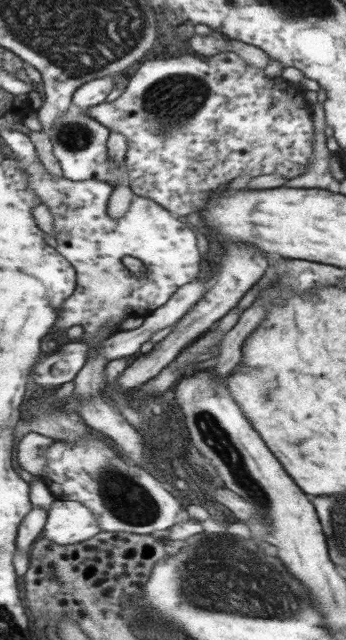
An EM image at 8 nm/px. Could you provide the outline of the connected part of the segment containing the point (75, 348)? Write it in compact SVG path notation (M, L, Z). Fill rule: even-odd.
M87 342L70 343L60 348L56 354L50 354L38 364L34 370L34 380L37 384L46 386L62 386L66 382L75 381L92 354Z

